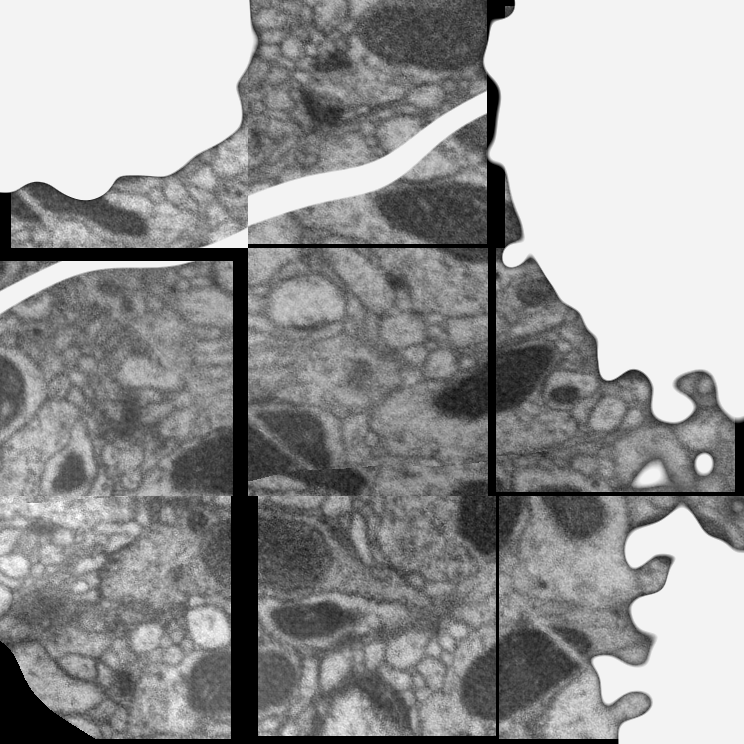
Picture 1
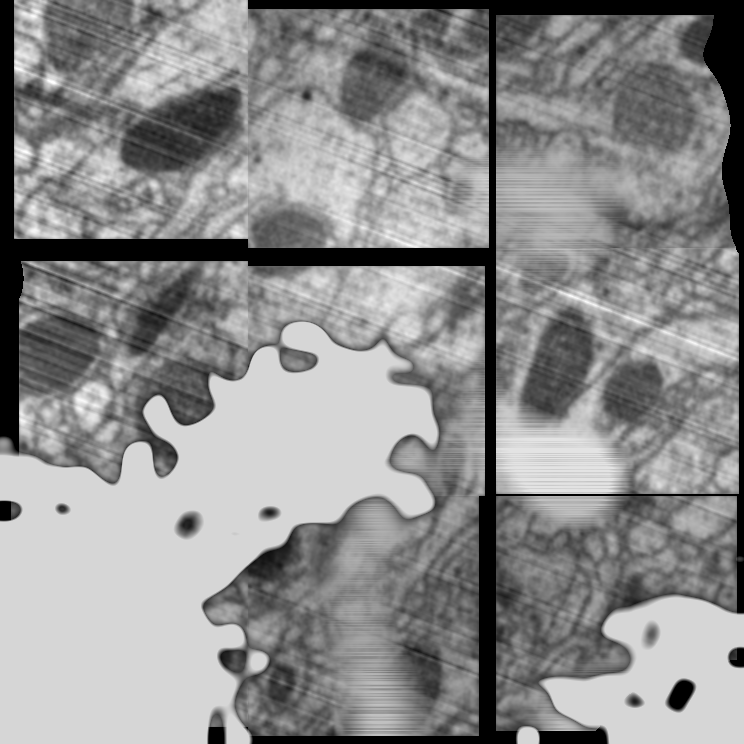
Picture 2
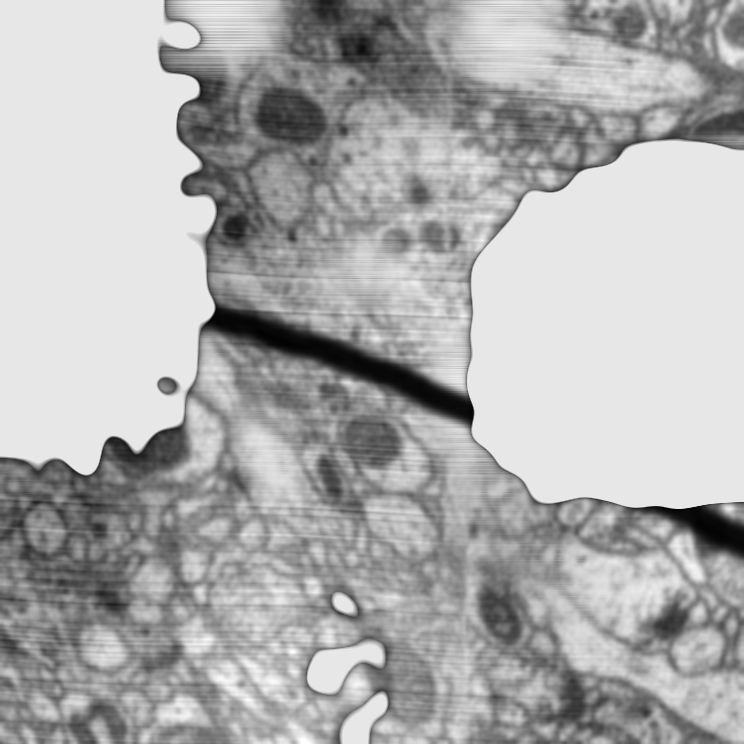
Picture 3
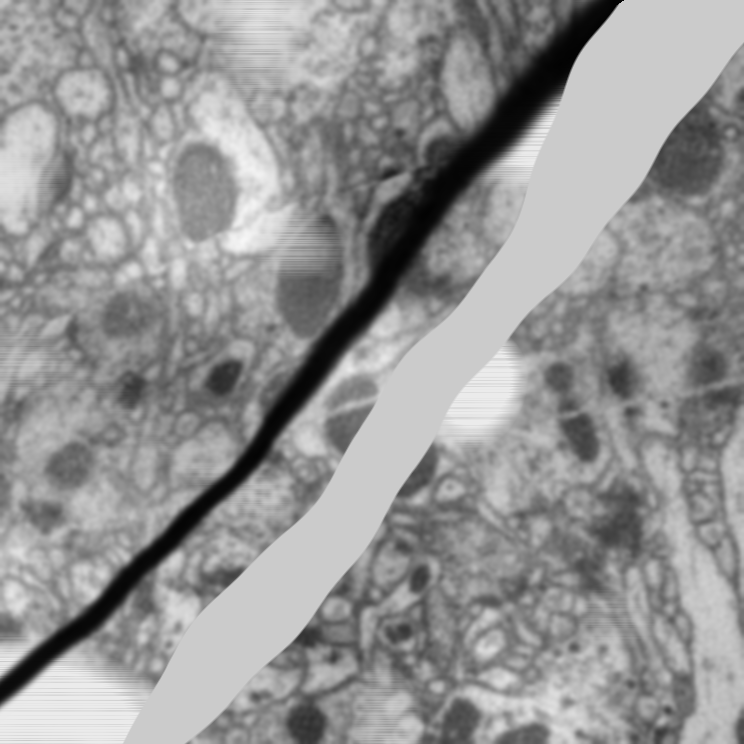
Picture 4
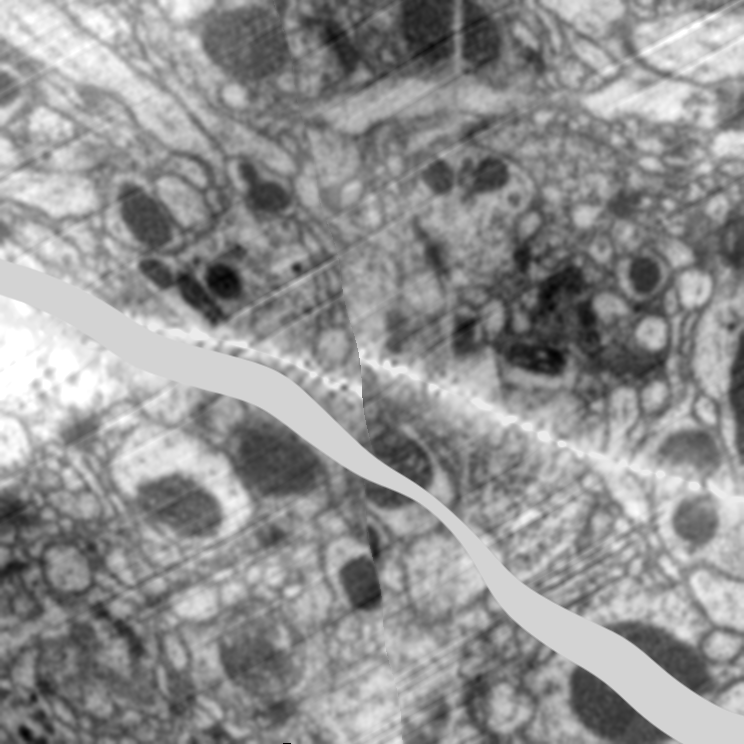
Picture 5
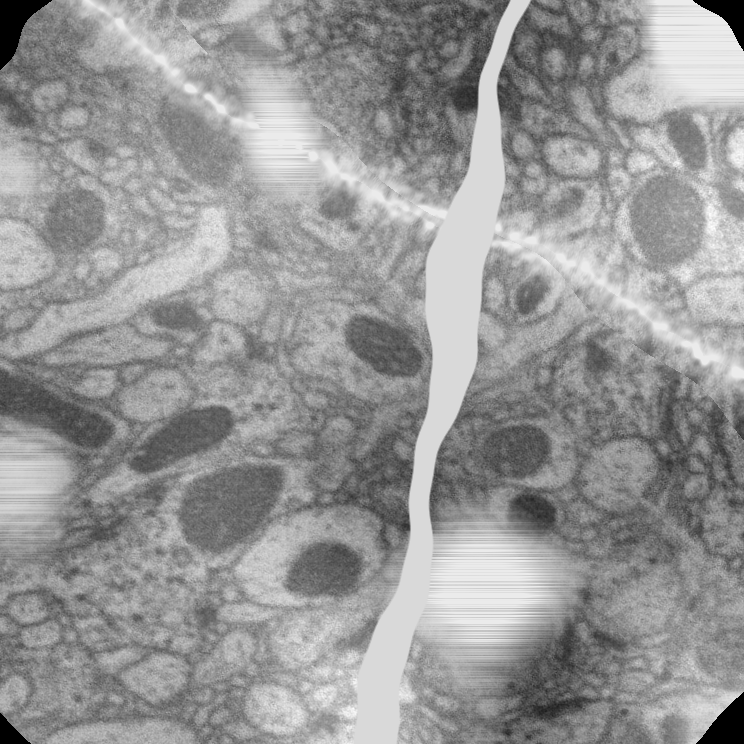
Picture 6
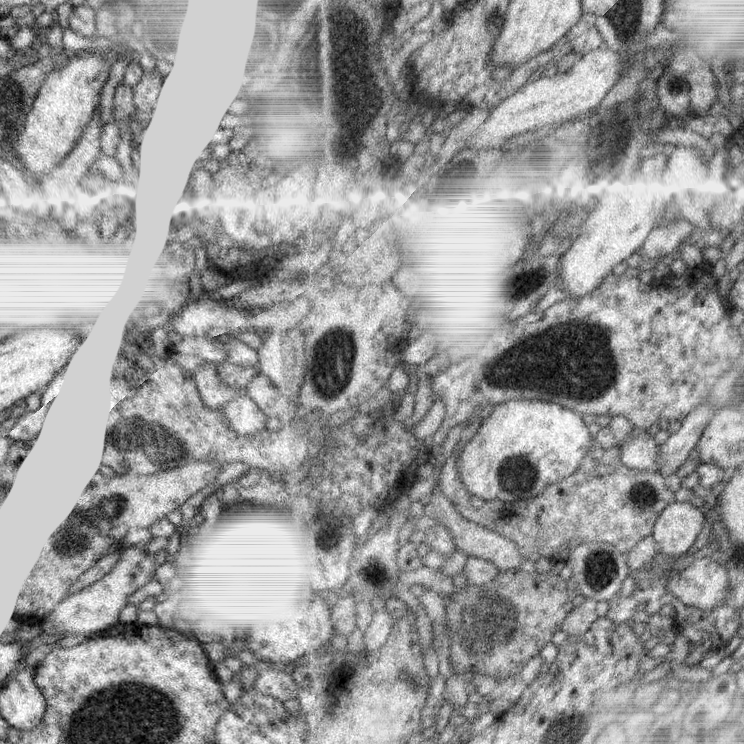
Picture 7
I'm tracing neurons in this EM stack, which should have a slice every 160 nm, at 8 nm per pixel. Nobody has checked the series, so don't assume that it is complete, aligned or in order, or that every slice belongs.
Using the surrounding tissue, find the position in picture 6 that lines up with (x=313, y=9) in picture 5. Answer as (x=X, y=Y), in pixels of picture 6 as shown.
(x=110, y=197)

